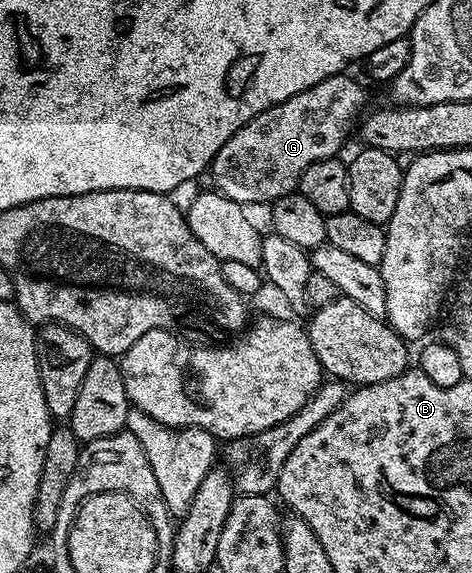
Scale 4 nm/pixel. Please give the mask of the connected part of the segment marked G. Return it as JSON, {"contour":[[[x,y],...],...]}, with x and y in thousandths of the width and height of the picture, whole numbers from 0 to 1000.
{"contour":[[[742,131],[686,138],[669,145],[669,152],[653,152],[653,159],[619,166],[619,173],[595,176],[591,183],[576,185],[561,197],[544,197],[525,216],[508,222],[508,229],[500,229],[500,236],[492,236],[492,243],[483,243],[475,257],[466,257],[443,291],[443,307],[453,307],[451,328],[515,361],[547,358],[553,351],[578,354],[629,332],[644,298],[653,298],[661,284],[697,274],[716,274],[725,251],[731,250],[742,223],[748,218],[752,223],[769,195],[767,182],[775,176],[775,162],[767,157],[765,145],[733,133]]]}

